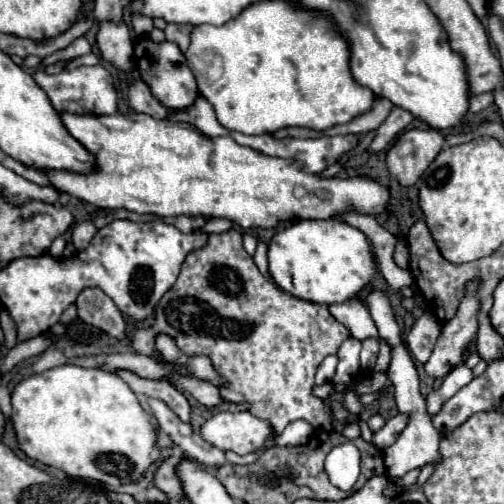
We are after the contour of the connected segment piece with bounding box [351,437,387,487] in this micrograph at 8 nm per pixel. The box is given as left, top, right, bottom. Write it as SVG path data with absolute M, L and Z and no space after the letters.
M363 437L351 439L351 443L361 451L361 479L359 479L359 487L363 487L371 477L375 475L387 475L385 463L383 463L383 453L367 443Z

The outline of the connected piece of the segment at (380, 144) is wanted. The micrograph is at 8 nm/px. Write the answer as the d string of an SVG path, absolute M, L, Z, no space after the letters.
M393 107L391 113L387 115L387 119L379 125L379 129L377 129L377 133L375 133L367 151L377 153L377 151L385 149L411 123L411 119L413 119L413 115L409 111L405 111L401 107Z

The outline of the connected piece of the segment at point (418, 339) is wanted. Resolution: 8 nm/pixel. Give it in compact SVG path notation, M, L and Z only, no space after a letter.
M423 313L413 325L411 325L411 331L407 335L407 345L413 353L413 357L421 363L425 363L433 351L433 345L439 337L439 323L433 315L429 313Z

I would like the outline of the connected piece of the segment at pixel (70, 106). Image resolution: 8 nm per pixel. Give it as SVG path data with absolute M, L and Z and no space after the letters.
M81 65L57 75L49 75L45 73L45 69L37 69L33 79L47 93L47 97L51 99L51 105L57 111L95 113L95 115L113 115L117 111L117 91L113 85L113 77L103 65L95 65L95 67Z

